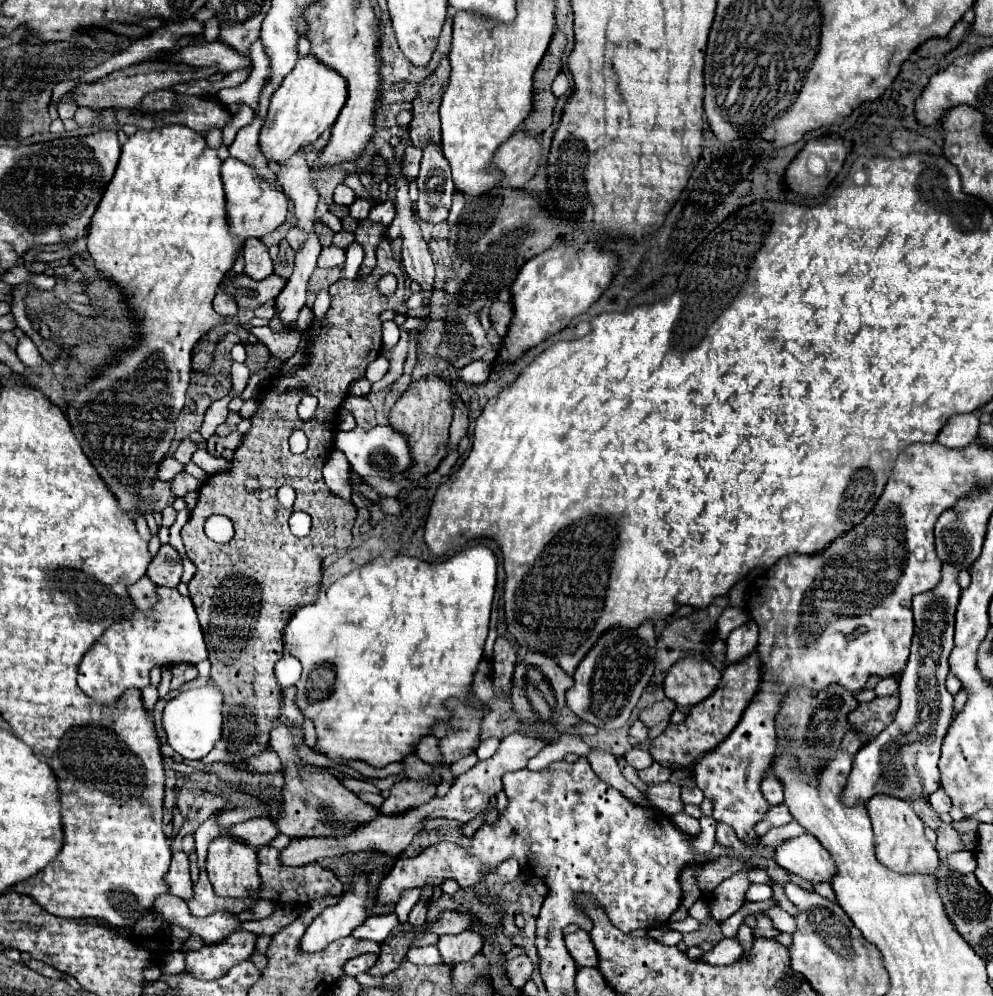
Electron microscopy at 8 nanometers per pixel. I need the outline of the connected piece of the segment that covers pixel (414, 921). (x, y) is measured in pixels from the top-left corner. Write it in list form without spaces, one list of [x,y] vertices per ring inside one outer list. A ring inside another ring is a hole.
[[[418,900],[412,908],[412,912],[408,914],[408,924],[414,928],[420,928],[426,922],[426,900]]]

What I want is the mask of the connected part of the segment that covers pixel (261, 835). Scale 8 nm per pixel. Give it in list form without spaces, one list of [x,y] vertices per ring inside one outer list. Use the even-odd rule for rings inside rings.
[[[260,816],[260,818],[246,820],[242,824],[234,824],[232,830],[236,830],[236,836],[244,836],[244,840],[256,846],[270,844],[280,834],[276,822],[268,816]]]

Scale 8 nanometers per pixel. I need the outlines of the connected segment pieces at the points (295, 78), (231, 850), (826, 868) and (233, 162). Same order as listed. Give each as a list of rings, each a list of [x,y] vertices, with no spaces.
[[[312,54],[300,56],[292,72],[286,74],[284,82],[272,96],[268,120],[264,120],[260,130],[260,150],[266,158],[280,162],[286,160],[290,152],[298,152],[300,148],[316,142],[316,138],[336,122],[342,106],[346,104],[346,98],[348,82],[344,76],[340,76]]]
[[[226,828],[224,834],[220,834],[218,838],[214,838],[208,846],[208,858],[206,858],[206,872],[208,878],[214,886],[214,892],[218,892],[218,896],[234,896],[234,898],[248,898],[250,894],[246,892],[254,892],[256,886],[260,886],[260,876],[258,876],[258,854],[256,848],[242,842],[240,838],[232,836]]]
[[[812,834],[784,840],[772,850],[776,864],[808,882],[830,882],[830,878],[834,876],[832,858]]]
[[[226,158],[222,164],[222,182],[226,190],[226,204],[228,204],[228,222],[232,224],[232,232],[240,236],[242,240],[246,238],[262,238],[264,234],[276,230],[284,218],[286,218],[286,208],[288,208],[288,198],[282,190],[266,182],[262,176],[258,176],[256,166],[246,164],[238,158]]]

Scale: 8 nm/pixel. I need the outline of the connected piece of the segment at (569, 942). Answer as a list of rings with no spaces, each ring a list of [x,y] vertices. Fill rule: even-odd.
[[[578,930],[574,934],[568,934],[564,938],[566,942],[566,948],[570,952],[570,956],[582,964],[582,966],[590,966],[590,968],[598,968],[598,952],[594,948],[594,942],[590,938],[588,932],[584,930]]]

